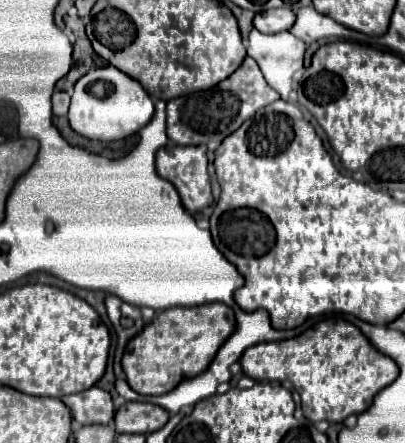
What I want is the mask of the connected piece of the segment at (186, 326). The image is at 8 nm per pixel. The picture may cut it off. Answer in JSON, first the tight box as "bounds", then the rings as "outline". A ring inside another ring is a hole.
{"bounds":[121,302,233,396],"outline":[[[221,302],[191,308],[169,308],[157,312],[155,318],[125,346],[121,366],[129,386],[145,396],[167,394],[181,380],[205,372],[217,350],[233,334],[233,330],[233,310]]]}

